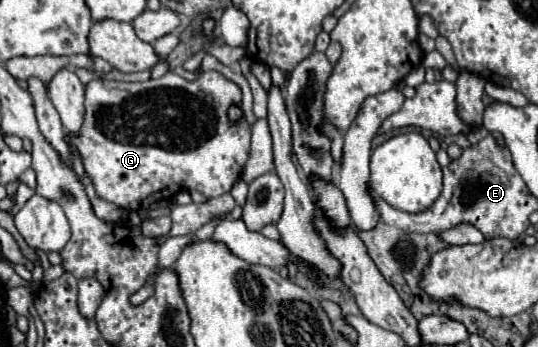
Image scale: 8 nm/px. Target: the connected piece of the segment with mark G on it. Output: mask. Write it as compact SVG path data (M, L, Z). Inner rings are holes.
M169 71L159 79L117 83L115 87L103 79L93 79L85 87L83 125L77 135L69 137L83 161L85 173L91 177L97 197L115 203L125 211L147 209L153 201L173 199L179 191L189 189L211 199L231 189L231 185L241 177L249 157L251 129L245 119L239 125L229 123L227 109L231 103L241 103L241 89L217 71L201 73L195 81L187 81Z

